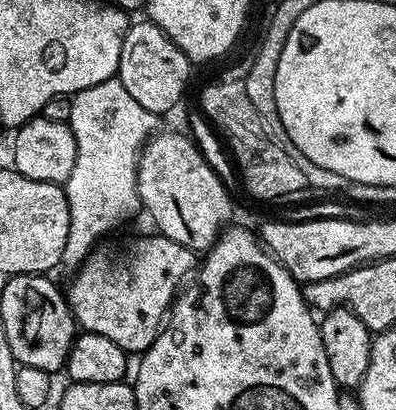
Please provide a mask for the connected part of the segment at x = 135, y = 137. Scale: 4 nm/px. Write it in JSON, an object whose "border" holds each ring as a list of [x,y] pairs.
{"border":[[[112,78],[100,81],[100,85],[92,85],[88,89],[79,91],[70,99],[70,117],[68,120],[72,133],[76,137],[76,165],[72,165],[72,173],[64,184],[68,197],[68,213],[70,214],[70,228],[68,241],[64,245],[61,266],[74,269],[95,248],[94,242],[105,231],[113,229],[117,223],[130,219],[140,211],[138,201],[138,154],[147,139],[155,134],[160,127],[159,116],[152,114],[140,101],[132,98],[132,93],[124,89],[119,79]]]}

